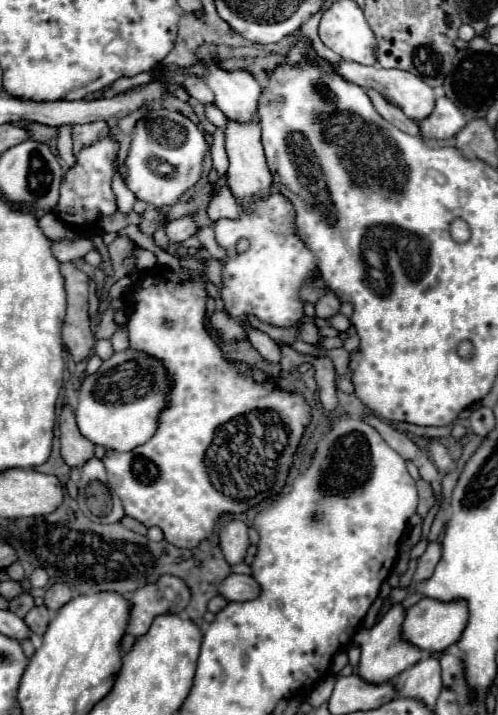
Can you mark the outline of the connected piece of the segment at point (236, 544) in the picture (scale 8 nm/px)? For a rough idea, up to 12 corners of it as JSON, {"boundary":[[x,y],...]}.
{"boundary":[[243,521],[221,529],[221,551],[229,565],[245,559],[249,527]]}

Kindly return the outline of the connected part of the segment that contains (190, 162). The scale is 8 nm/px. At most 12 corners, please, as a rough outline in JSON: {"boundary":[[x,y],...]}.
{"boundary":[[159,107],[135,125],[125,183],[155,207],[201,179],[209,145]]}

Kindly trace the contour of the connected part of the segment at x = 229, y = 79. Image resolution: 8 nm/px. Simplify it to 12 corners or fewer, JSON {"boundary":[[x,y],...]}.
{"boundary":[[211,63],[207,87],[227,119],[259,119],[261,87]]}

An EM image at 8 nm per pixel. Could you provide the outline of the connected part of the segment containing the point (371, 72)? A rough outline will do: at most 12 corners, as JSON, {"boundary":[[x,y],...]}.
{"boundary":[[351,61],[333,71],[379,91],[413,121],[435,107],[435,91],[401,69]]}

